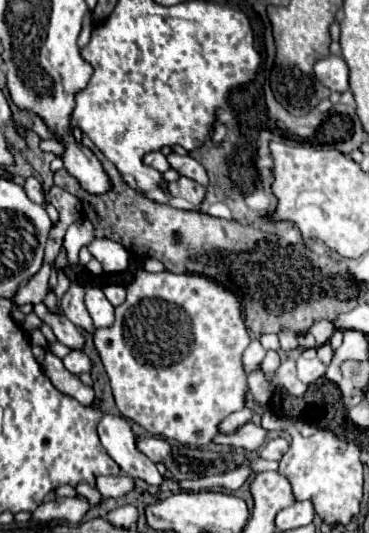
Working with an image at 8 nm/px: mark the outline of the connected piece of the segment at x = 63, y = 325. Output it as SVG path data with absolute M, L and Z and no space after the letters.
M44 303L34 305L34 311L36 311L36 315L38 315L44 323L48 323L48 325L54 329L54 335L56 335L56 339L58 339L60 343L64 343L64 345L70 347L70 349L82 349L82 347L84 347L84 343L86 343L84 335L82 335L82 333L78 331L78 327L76 327L74 323L70 323L64 315L62 315L62 317L60 317L60 315L52 315L52 313L46 309Z

